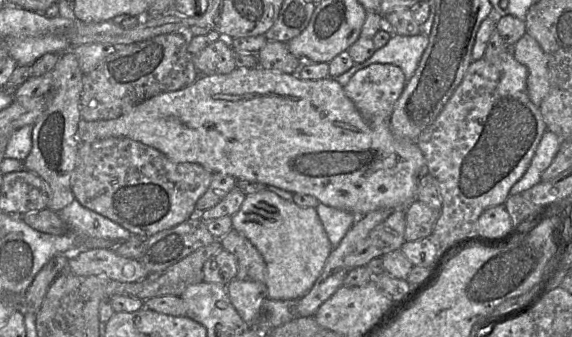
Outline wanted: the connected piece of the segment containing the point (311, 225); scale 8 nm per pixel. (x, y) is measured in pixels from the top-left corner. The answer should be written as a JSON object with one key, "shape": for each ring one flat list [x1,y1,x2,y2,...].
{"shape":[[268,190,246,196,238,212,232,216,232,227,248,238,262,255,266,264,265,285,268,297,274,300,300,299,307,294,333,250,316,208,300,207]]}

